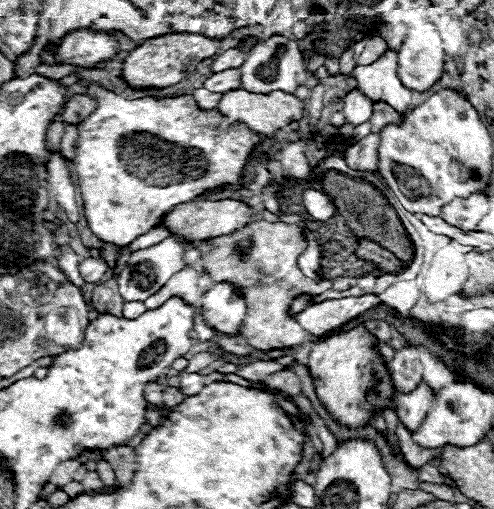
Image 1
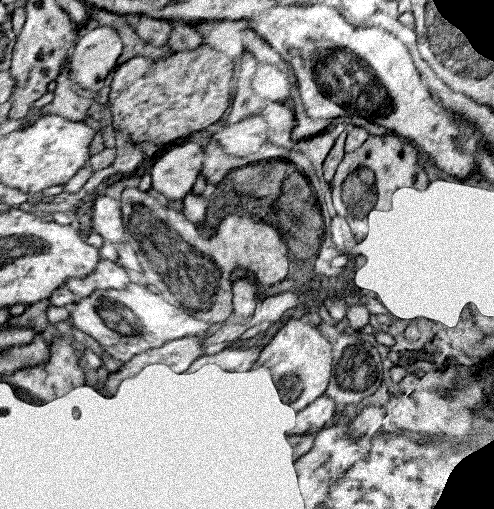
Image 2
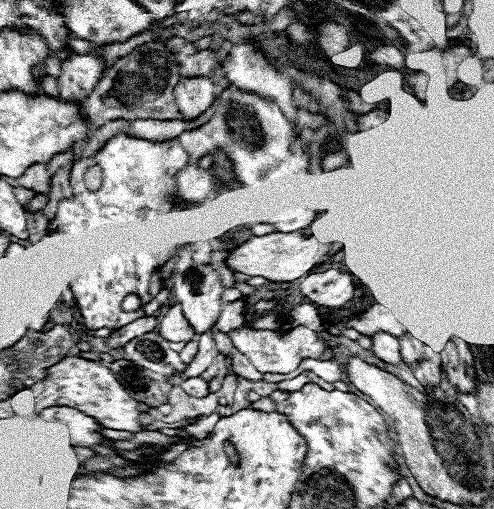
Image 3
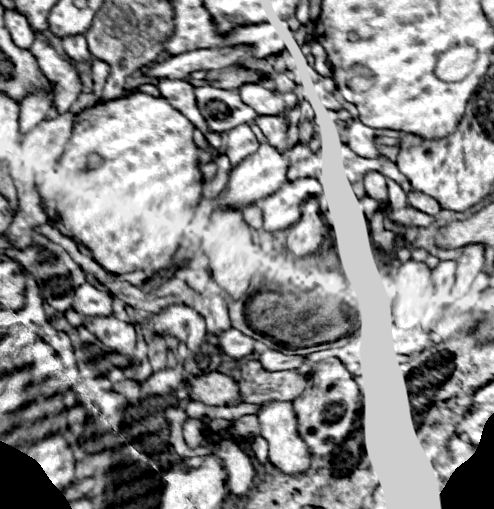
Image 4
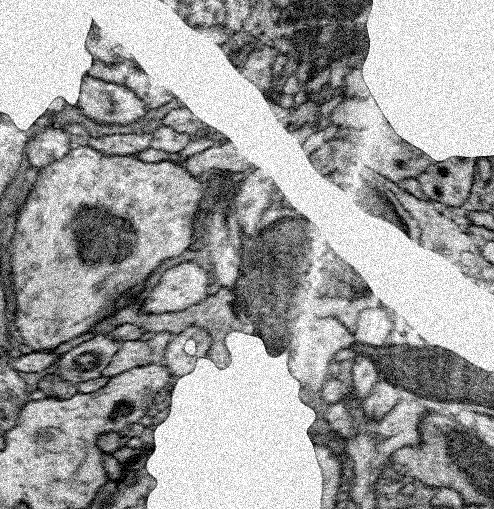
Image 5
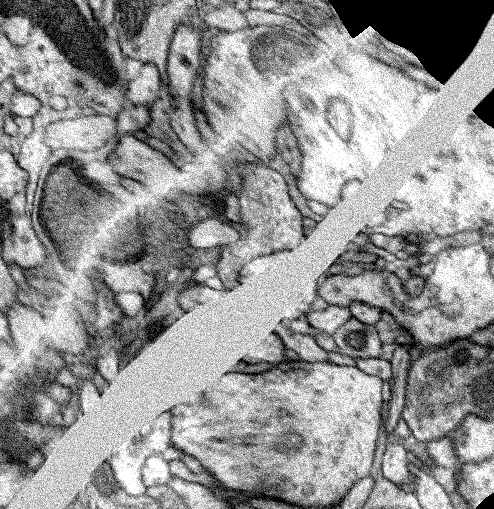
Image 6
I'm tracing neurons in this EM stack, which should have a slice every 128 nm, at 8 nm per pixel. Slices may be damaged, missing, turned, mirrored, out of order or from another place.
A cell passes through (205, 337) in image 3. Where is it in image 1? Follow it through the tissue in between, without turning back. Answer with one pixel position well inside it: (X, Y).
(130, 309)

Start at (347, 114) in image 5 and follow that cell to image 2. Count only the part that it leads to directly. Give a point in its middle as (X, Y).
(357, 315)

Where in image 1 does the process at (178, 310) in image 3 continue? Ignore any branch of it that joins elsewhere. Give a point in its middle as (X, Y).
(185, 283)

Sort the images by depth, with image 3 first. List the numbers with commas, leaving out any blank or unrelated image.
3, 4, 6, 5, 1, 2

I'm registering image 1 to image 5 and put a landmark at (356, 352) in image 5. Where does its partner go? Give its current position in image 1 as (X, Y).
(405, 312)

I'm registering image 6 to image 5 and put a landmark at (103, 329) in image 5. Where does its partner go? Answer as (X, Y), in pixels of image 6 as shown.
(329, 358)

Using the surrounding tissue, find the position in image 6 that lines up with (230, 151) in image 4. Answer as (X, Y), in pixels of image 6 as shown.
(310, 331)

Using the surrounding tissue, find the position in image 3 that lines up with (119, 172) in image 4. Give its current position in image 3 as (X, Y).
(103, 210)

